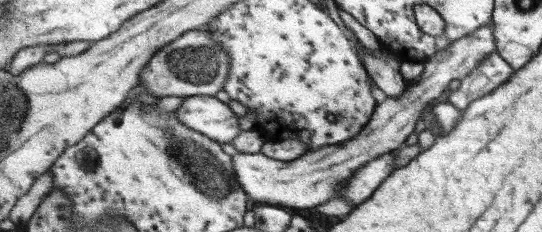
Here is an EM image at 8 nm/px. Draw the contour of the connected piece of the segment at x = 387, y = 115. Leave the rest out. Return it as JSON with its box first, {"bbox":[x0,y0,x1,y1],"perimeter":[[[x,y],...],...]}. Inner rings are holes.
{"bbox":[233,22,498,210],"perimeter":[[[493,22],[478,29],[477,32],[470,33],[469,36],[462,37],[461,40],[454,41],[450,47],[429,58],[424,63],[425,70],[419,80],[408,83],[404,96],[387,97],[379,103],[364,131],[358,133],[353,140],[307,151],[294,161],[280,161],[262,152],[238,152],[233,155],[238,181],[246,189],[252,202],[260,201],[265,204],[305,210],[327,204],[336,197],[340,189],[346,188],[344,183],[350,183],[354,172],[358,172],[358,169],[370,161],[402,147],[404,141],[414,133],[424,109],[430,103],[435,103],[440,95],[444,95],[452,81],[462,81],[470,76],[470,73],[492,52],[498,52],[498,39],[494,37]]]}

